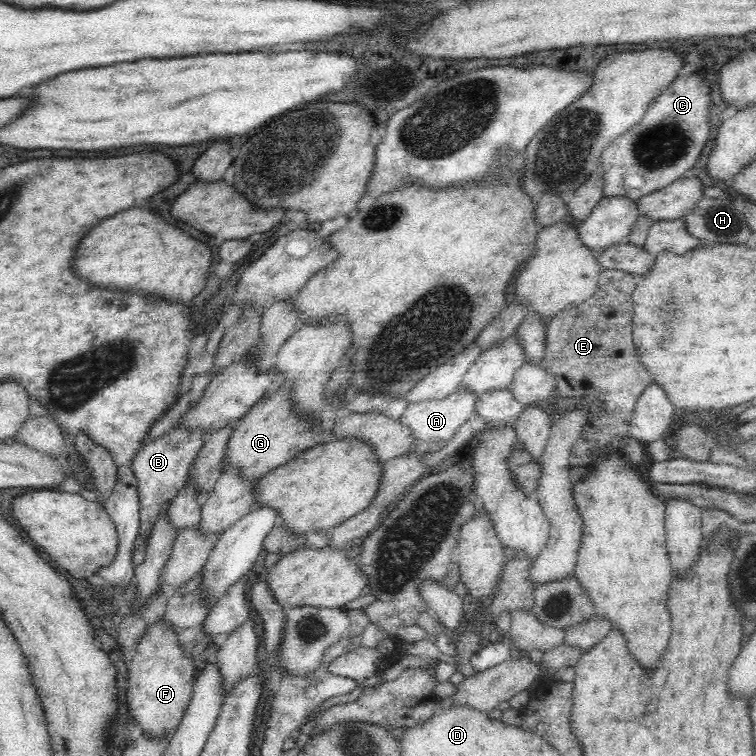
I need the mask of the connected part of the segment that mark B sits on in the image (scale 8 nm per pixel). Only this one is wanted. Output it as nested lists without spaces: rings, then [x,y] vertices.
[[[172,427],[163,435],[156,437],[153,441],[146,442],[134,459],[130,461],[130,466],[134,475],[138,478],[137,488],[140,504],[140,527],[139,534],[132,550],[132,563],[134,566],[142,564],[146,556],[146,549],[152,534],[156,519],[160,511],[170,504],[176,494],[185,486],[198,450],[204,444],[204,438],[207,436],[204,427]]]

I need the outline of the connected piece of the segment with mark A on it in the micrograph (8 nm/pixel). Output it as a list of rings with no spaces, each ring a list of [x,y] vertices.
[[[458,387],[453,393],[441,399],[423,400],[407,405],[400,419],[410,427],[415,443],[430,445],[433,449],[445,445],[458,431],[460,426],[471,418],[474,412],[474,402],[477,396],[466,387]]]

